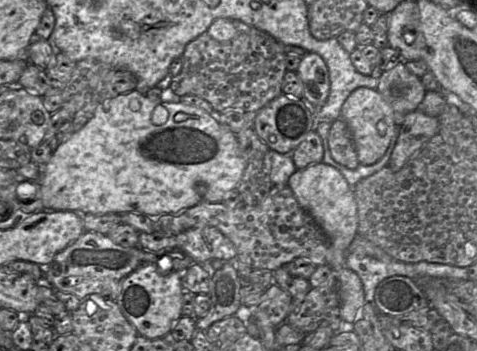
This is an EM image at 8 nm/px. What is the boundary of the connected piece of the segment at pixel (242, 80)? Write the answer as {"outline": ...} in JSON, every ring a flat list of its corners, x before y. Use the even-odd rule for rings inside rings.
{"outline":[[207,32,189,42,183,52,183,65,180,73,172,77,171,90,179,97,196,95,208,101,215,111,243,110,257,113,271,100,283,94,282,83,286,69,286,54,281,42,268,33,249,35,238,33,233,39,219,42]]}

